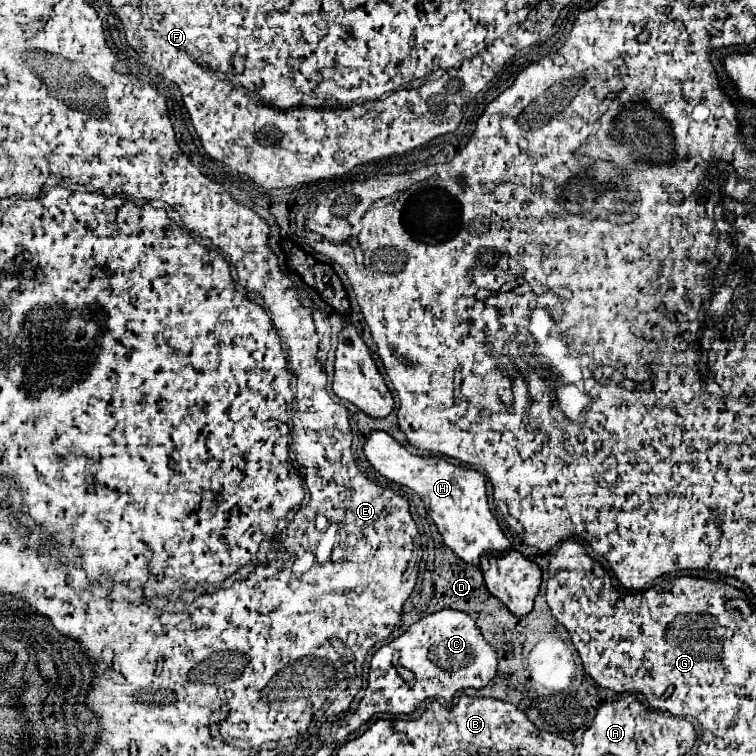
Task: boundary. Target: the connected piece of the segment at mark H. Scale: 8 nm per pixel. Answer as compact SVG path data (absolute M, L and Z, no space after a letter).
M374 431L368 437L364 451L380 475L398 485L410 487L422 497L428 515L442 533L446 547L450 547L462 561L480 567L482 555L504 555L510 549L508 537L502 533L496 517L488 507L486 481L480 471L452 465L440 457L414 455L384 431Z

